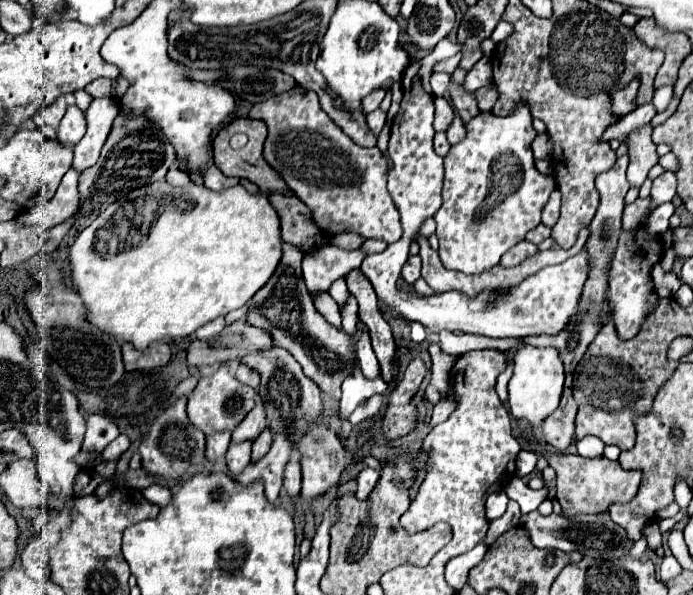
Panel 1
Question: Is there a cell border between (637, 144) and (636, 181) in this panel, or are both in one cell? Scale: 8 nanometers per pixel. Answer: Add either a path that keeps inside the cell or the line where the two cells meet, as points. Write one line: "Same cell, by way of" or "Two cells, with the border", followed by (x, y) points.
Same cell, by way of (642, 163)

